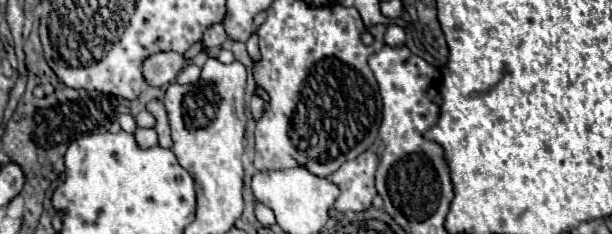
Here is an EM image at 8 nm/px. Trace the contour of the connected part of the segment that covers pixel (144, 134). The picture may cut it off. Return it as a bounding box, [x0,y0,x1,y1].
[135,129,159,147]

